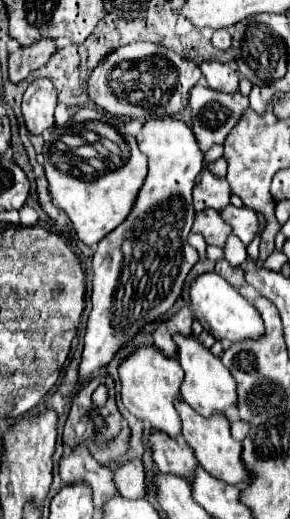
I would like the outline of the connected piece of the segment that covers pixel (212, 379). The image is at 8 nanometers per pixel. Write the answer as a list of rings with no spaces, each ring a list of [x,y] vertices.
[[[176,333],[174,341],[176,341],[176,347],[178,347],[176,357],[178,357],[178,361],[184,369],[184,381],[180,385],[182,399],[186,399],[186,403],[204,417],[212,415],[212,411],[226,413],[230,409],[236,409],[234,407],[234,403],[236,403],[236,381],[230,375],[230,371],[222,365],[222,361],[218,357],[214,357],[210,353],[210,349],[202,347],[192,335],[184,337],[184,335]]]

